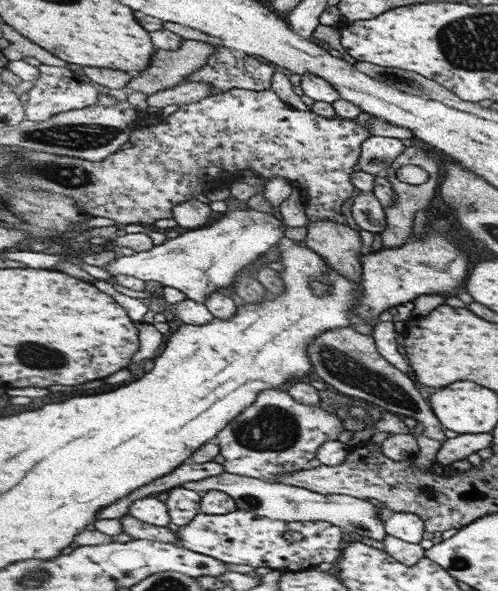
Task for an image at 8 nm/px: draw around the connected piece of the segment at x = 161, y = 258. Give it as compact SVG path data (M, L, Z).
M248 207L246 210L227 210L214 221L198 229L178 230L160 245L134 256L120 255L105 269L114 277L126 274L140 280L156 280L162 287L180 290L188 300L200 304L220 288L234 284L235 276L252 265L270 248L275 248L285 237L286 226L274 214Z

